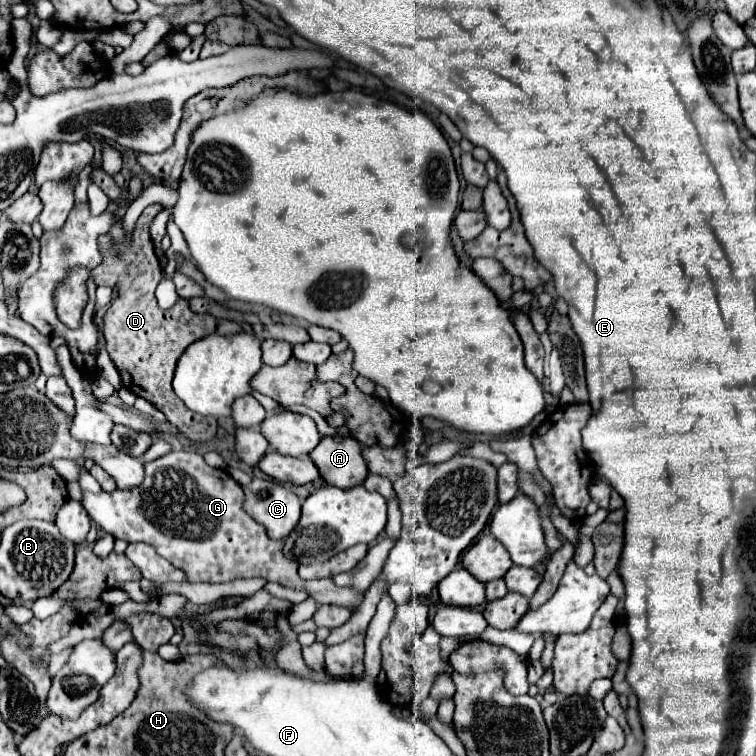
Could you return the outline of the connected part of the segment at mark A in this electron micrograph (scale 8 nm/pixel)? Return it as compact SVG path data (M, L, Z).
M323 437L309 457L327 485L351 489L367 477L361 445L353 437Z

